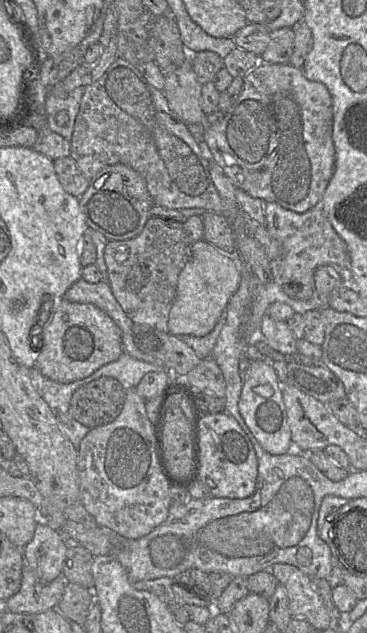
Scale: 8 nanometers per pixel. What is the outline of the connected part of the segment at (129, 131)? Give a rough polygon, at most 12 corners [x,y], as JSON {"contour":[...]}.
{"contour":[[121,57],[84,89],[70,155],[137,171],[154,205],[229,217],[210,160]]}

